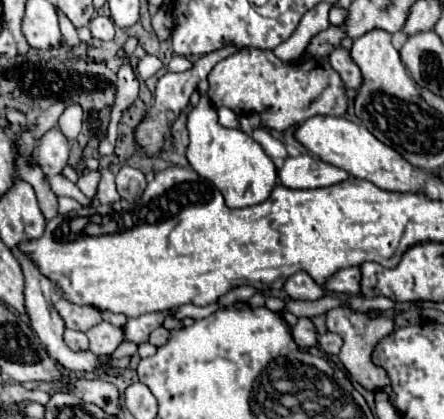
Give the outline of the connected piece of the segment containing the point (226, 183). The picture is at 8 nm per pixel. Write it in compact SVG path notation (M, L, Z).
M201 98L199 104L187 116L187 160L195 168L195 172L209 182L213 182L225 198L229 208L245 208L253 204L261 204L261 200L269 198L277 182L277 168L271 158L263 152L263 148L239 128L225 128L217 120L217 110L209 98Z

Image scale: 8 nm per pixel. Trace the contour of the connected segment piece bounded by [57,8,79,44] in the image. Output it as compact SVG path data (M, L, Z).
M57 8L57 14L59 14L59 28L61 28L61 34L63 38L67 38L69 44L79 44L79 38L77 38L77 30L73 26L73 22Z

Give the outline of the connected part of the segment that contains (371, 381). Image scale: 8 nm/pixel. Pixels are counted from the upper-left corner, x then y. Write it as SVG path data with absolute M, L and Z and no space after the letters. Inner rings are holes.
M339 306L339 308L333 308L327 312L327 328L329 328L329 332L335 332L343 338L343 348L339 352L339 360L347 368L347 372L353 380L357 380L365 390L371 390L371 392L373 392L373 388L385 388L391 384L387 372L381 366L373 364L371 354L373 354L377 342L393 332L393 328L395 328L393 318L383 316L383 314L377 318L369 318L367 312L353 312L347 306Z

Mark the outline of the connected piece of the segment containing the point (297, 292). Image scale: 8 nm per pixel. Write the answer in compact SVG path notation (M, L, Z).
M305 272L293 274L285 282L285 292L293 300L319 300L323 296L323 288L313 282L313 278Z

